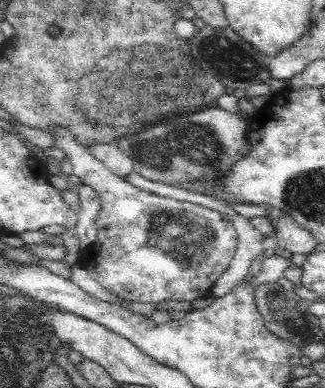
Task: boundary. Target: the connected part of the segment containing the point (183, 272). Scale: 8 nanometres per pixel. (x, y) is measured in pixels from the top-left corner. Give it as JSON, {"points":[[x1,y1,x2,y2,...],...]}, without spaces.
{"points":[[59,129,58,131,51,133,50,136,55,142,56,147,65,153,69,163,73,166,73,175,79,177,82,184,91,186,93,191,96,192,97,197,101,199,101,210,97,215,97,241,95,244,82,251,82,258,80,261,80,266,85,268,89,276,91,276,93,280,96,280,108,292,118,295,119,299,123,299,123,301,130,301,131,303,147,303,157,306,157,304,163,303,164,301,185,301,193,303,198,299,208,297,210,290,215,286,215,281,219,280,219,277,223,274,223,272,225,272,226,268,229,266,229,262,231,262,231,259,235,256,236,246,238,245,237,230,235,229,235,225,228,220,228,216,220,213,219,211,204,208,199,204,178,202,171,198,161,197,153,193,139,190,135,188,135,186,129,184,129,182,126,182,124,179,121,179,111,173,109,169,101,163,101,161,93,157,93,154,89,149,77,144,75,139,73,139,73,135,71,135,71,133,67,133,65,129]]}

